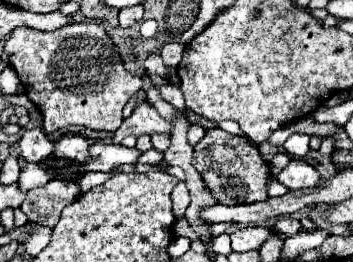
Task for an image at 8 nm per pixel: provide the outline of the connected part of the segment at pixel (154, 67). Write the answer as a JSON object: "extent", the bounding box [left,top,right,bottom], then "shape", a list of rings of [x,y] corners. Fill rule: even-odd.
{"extent":[144,52,176,78],"shape":[[[154,52],[154,54],[150,54],[150,56],[146,58],[144,68],[146,68],[148,74],[158,74],[158,76],[168,76],[168,78],[172,78],[172,76],[176,74],[176,68],[166,66],[166,64],[162,62],[162,56],[160,56],[158,52]]]}

